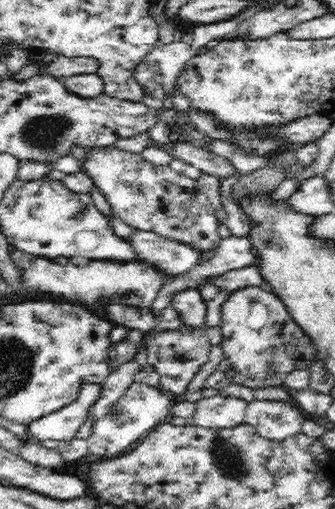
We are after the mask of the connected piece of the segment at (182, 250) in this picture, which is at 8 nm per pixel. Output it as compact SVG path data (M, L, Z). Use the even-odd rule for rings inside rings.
M135 229L126 241L137 259L159 267L168 275L189 272L200 257L199 252L188 244L150 230Z

